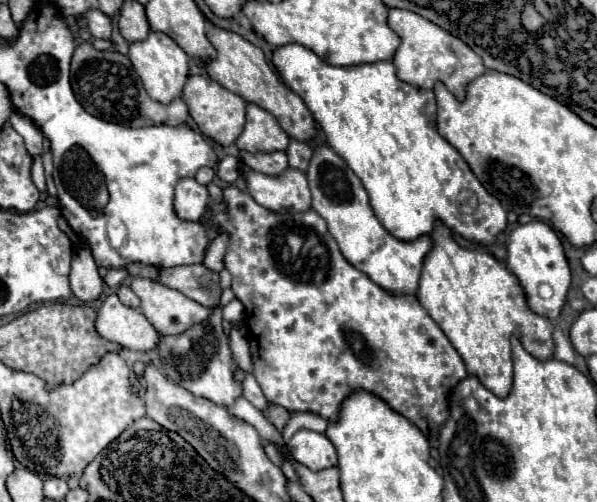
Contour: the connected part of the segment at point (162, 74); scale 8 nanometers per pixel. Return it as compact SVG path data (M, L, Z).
M151 32L147 40L133 42L129 46L129 60L135 72L139 74L139 78L143 80L147 94L153 100L159 100L161 104L171 104L171 100L181 98L185 80L189 76L189 60L187 60L187 54L167 34Z

